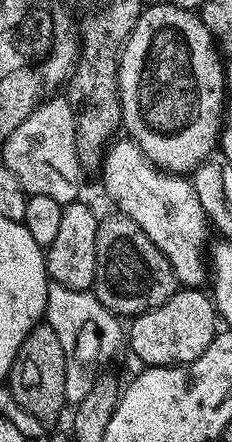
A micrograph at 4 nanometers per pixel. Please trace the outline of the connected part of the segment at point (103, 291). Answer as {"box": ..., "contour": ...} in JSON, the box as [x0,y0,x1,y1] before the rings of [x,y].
{"box":[92,213,179,317],"contour":[[[112,213],[97,224],[97,268],[92,292],[97,300],[118,317],[136,317],[167,302],[179,290],[171,261],[157,248],[155,241],[131,221],[131,217]]]}

